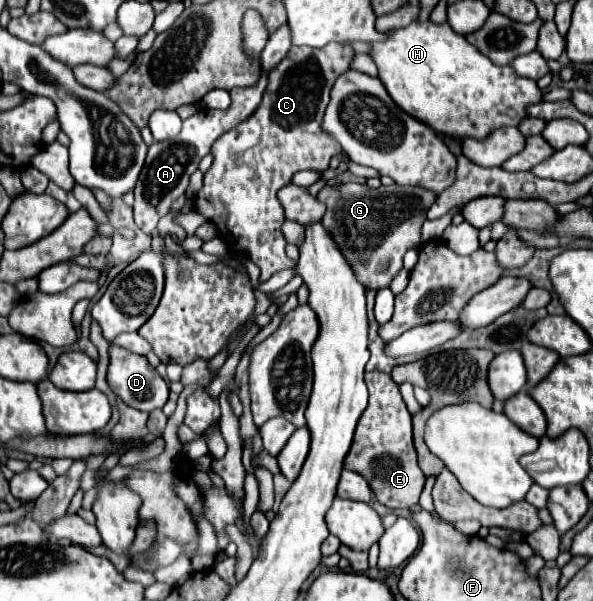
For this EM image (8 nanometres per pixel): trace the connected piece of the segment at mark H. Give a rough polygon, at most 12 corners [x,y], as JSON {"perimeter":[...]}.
{"perimeter":[[447,23],[371,43],[405,113],[451,139],[543,99]]}

